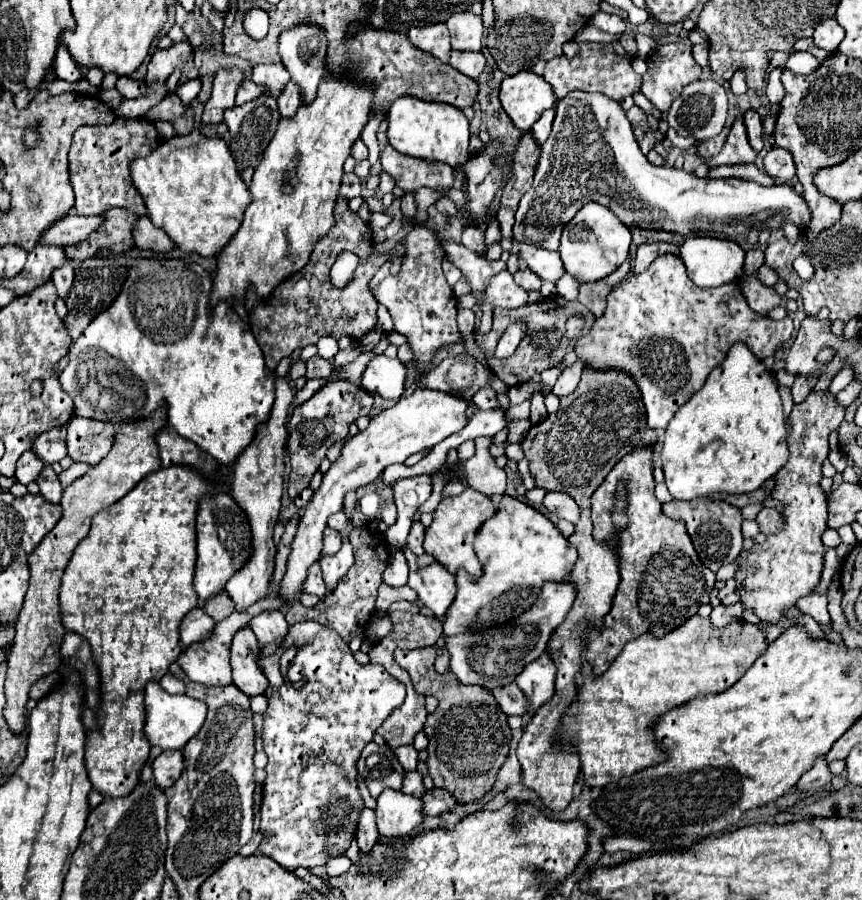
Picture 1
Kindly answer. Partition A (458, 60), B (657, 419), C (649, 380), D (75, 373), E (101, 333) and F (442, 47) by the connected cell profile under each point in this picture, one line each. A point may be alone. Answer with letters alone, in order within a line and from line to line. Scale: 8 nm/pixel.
A
B C
D E
F

